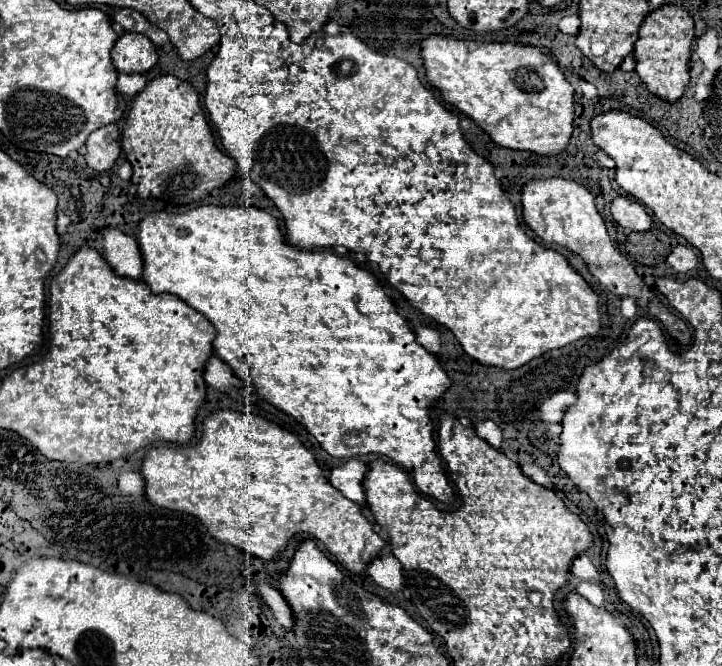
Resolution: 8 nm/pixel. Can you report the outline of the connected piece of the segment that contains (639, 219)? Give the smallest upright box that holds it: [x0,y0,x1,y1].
[611,196,653,232]

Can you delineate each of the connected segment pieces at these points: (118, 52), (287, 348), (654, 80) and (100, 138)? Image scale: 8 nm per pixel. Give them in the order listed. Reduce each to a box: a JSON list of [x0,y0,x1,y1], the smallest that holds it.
[[111,32,157,74],[139,206,455,504],[635,4,693,102],[85,124,121,172]]

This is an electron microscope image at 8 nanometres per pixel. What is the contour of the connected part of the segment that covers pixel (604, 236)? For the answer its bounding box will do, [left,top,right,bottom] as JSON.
[523,178,691,346]

